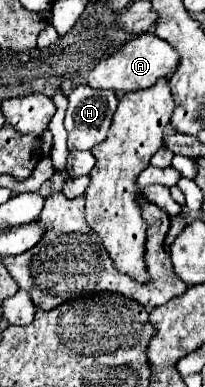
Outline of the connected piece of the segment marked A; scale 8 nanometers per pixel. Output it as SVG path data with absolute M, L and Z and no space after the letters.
M147 32L127 42L119 52L109 56L105 62L99 62L89 74L89 86L95 90L113 90L115 94L145 90L157 84L157 80L161 78L171 78L173 70L177 68L177 62L179 54L173 50L173 46L169 46L169 42L157 38L155 34Z

